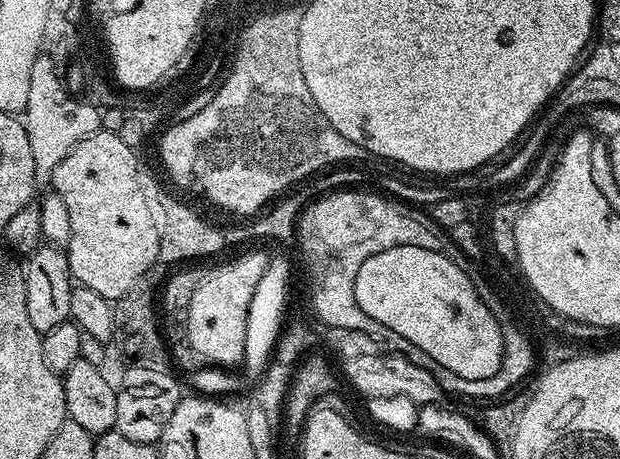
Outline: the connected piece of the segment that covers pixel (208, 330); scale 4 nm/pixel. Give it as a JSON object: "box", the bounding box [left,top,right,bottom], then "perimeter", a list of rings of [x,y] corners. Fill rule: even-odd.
{"box":[186,256,266,366],"perimeter":[[[260,256],[246,257],[239,264],[230,264],[223,271],[215,271],[211,280],[206,280],[203,288],[198,288],[195,304],[191,304],[186,339],[193,341],[196,350],[204,352],[205,358],[213,360],[217,366],[239,366],[243,363],[246,316],[257,282],[266,270],[260,262]]]}

